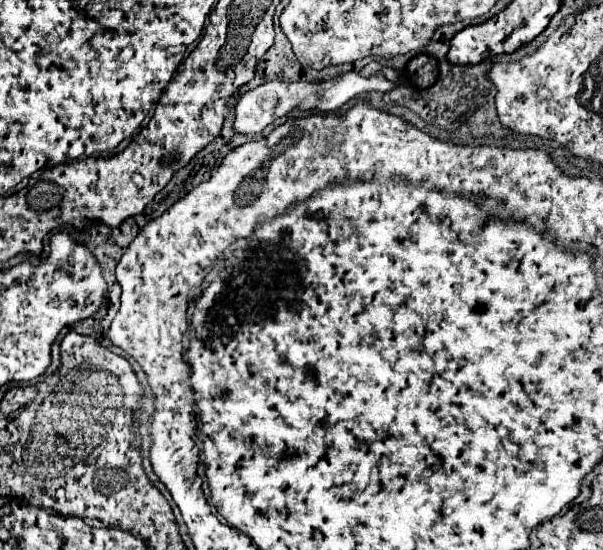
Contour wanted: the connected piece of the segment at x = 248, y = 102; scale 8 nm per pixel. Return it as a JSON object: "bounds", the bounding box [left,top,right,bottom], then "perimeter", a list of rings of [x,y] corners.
{"bounds":[234,70,396,134],"perimeter":[[[350,70],[344,74],[338,74],[326,82],[282,82],[282,80],[272,80],[266,82],[250,92],[246,92],[238,102],[236,102],[236,120],[234,120],[234,130],[242,134],[262,134],[262,130],[272,124],[274,120],[286,116],[292,110],[320,110],[320,112],[336,112],[340,110],[348,100],[360,96],[360,94],[370,94],[370,92],[386,92],[392,90],[396,84],[388,82],[382,74],[362,78],[358,72]]]}

